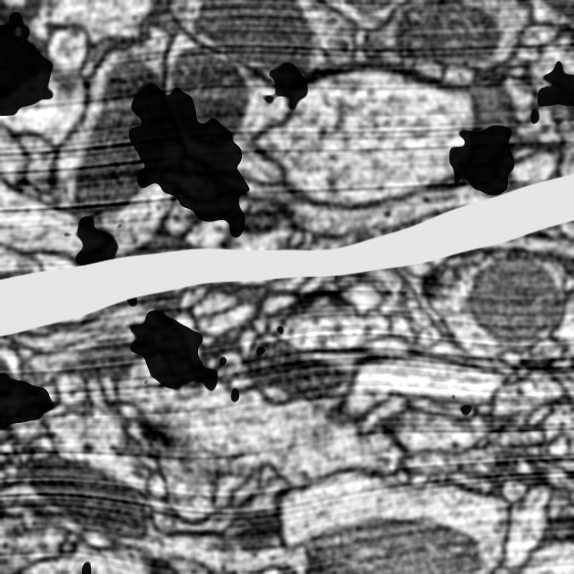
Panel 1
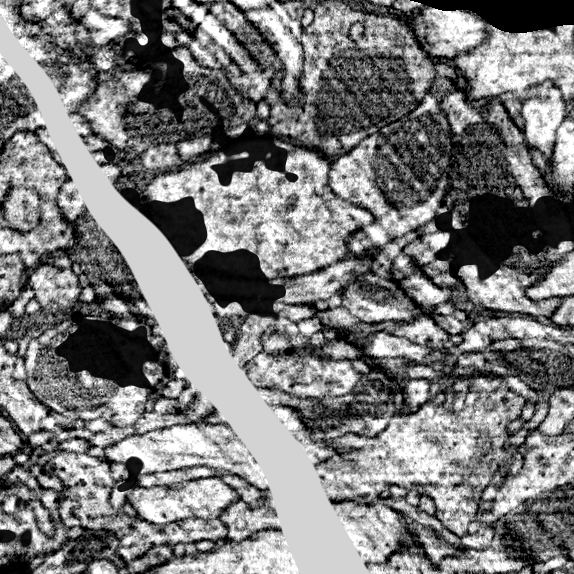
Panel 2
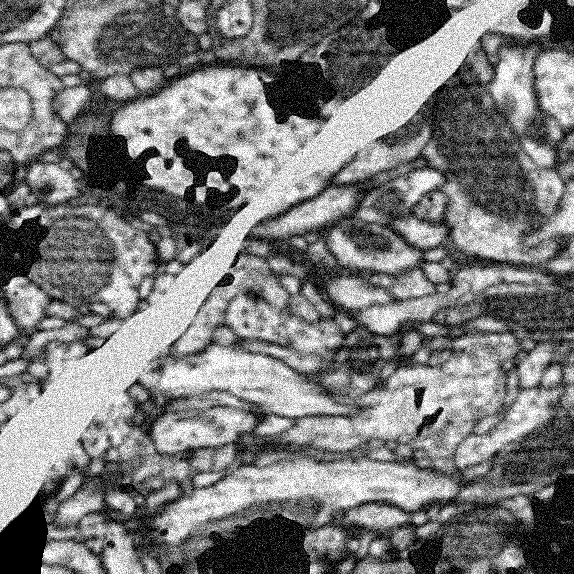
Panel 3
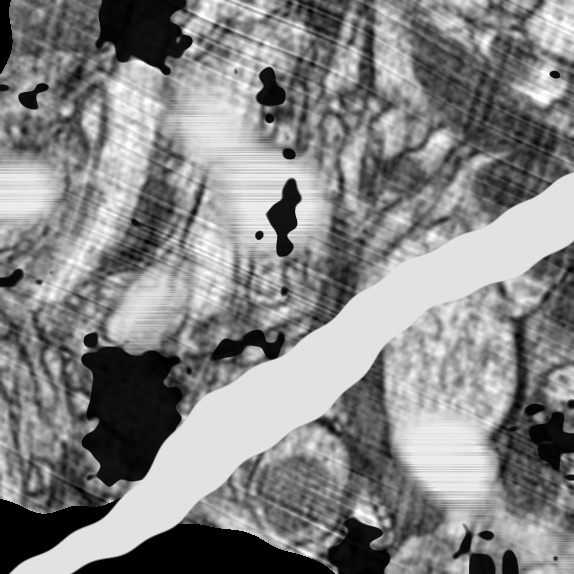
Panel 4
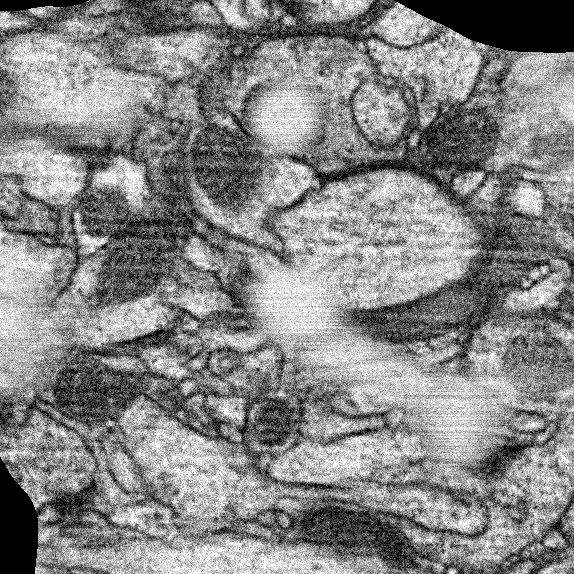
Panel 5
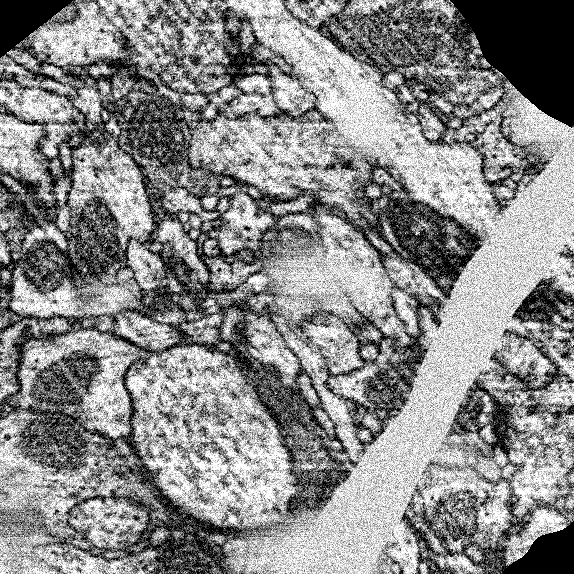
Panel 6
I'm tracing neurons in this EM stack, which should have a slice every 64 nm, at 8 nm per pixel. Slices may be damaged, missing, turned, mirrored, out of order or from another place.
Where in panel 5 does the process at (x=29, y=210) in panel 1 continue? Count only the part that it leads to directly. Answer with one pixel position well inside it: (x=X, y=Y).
(x=6, y=263)

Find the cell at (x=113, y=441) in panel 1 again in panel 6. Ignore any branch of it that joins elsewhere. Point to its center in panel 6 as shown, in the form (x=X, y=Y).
(x=293, y=97)

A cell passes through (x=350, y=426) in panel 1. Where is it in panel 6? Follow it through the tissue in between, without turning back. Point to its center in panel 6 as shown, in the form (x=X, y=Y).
(x=285, y=157)

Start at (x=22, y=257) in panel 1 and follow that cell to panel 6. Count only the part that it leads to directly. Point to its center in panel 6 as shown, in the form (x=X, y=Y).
(x=60, y=116)

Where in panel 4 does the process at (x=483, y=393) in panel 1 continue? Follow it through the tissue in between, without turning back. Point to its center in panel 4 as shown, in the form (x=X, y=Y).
(x=208, y=247)

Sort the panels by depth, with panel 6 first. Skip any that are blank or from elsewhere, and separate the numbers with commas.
6, 5, 4, 3, 2, 1

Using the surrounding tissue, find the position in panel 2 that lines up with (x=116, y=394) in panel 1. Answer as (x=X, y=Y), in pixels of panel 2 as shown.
(x=523, y=407)

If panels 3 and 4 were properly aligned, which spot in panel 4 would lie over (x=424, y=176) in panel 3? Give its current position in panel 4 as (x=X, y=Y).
(x=441, y=149)

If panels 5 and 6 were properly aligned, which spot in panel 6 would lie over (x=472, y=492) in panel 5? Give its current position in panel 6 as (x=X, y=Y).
(x=520, y=392)

